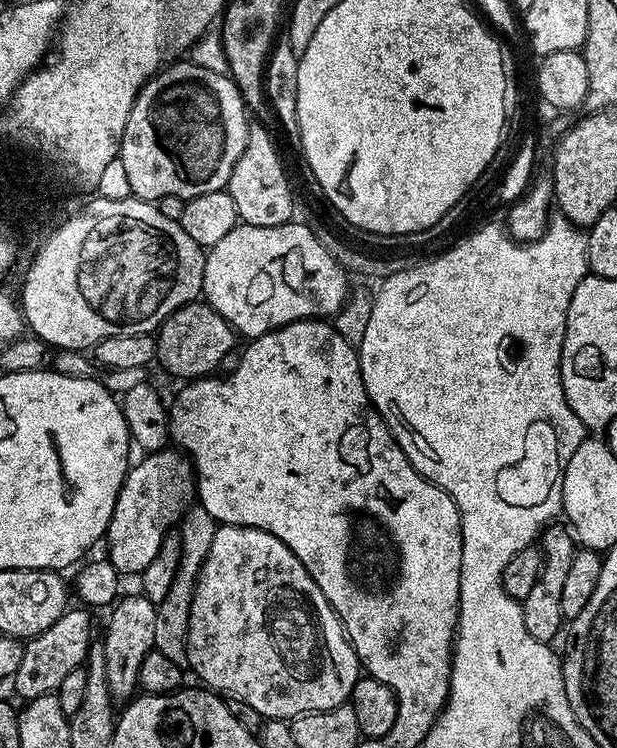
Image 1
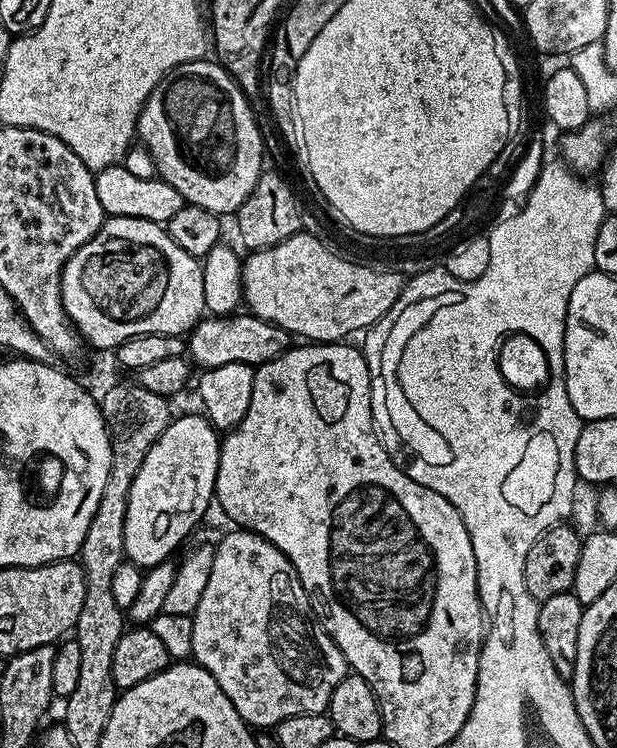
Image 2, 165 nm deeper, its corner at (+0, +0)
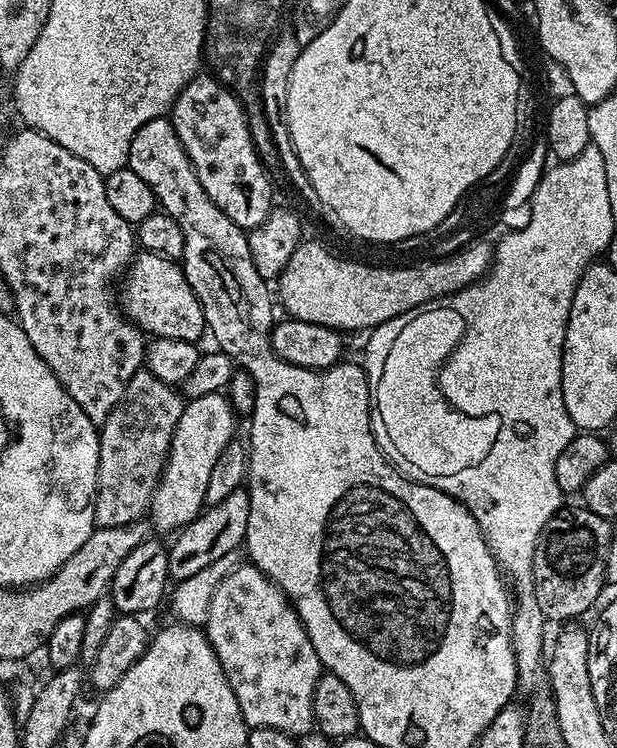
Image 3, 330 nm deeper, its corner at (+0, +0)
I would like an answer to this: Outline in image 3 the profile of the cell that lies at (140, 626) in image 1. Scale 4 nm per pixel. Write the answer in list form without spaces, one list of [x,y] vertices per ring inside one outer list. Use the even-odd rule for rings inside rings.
[[[236,491],[222,502],[207,505],[200,515],[175,533],[176,541],[167,545],[169,577],[176,582],[185,580],[198,574],[198,570],[203,570],[205,566],[210,566],[210,562],[218,562],[218,558],[236,552],[244,544],[249,522],[250,498],[247,491]]]

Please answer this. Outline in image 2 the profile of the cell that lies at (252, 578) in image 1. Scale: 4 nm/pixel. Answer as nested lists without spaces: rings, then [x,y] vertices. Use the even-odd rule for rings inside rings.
[[[232,530],[228,532],[217,543],[214,548],[214,564],[210,566],[210,578],[206,581],[206,590],[202,590],[202,598],[198,602],[195,612],[192,613],[192,629],[194,630],[194,642],[192,643],[191,659],[197,664],[201,664],[208,673],[222,686],[222,694],[230,698],[234,710],[244,719],[245,724],[256,730],[272,730],[286,718],[294,718],[298,714],[318,714],[327,713],[330,694],[334,694],[334,686],[342,682],[342,678],[349,675],[350,669],[344,656],[338,650],[338,646],[324,633],[322,625],[316,621],[312,610],[312,604],[308,601],[306,590],[294,570],[294,566],[268,540],[257,536],[255,532],[247,530]]]

